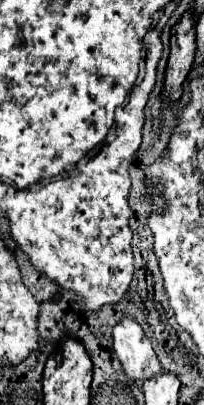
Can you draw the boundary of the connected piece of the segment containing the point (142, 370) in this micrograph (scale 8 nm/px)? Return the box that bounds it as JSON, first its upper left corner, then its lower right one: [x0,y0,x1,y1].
[113,316,163,384]

